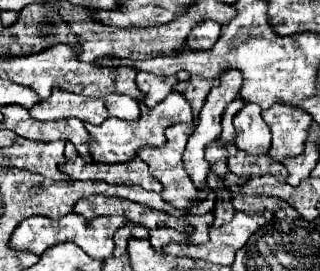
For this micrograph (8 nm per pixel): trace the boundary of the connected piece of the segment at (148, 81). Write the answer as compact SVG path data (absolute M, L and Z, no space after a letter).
M137 73L137 87L145 93L143 103L147 107L155 107L161 103L177 83L177 77L157 77L151 73Z

